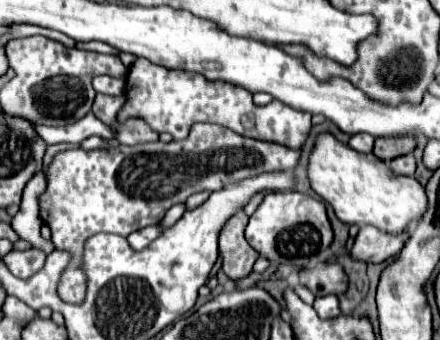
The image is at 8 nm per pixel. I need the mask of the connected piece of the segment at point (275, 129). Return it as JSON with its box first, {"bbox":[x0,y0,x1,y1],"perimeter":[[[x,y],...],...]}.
{"bbox":[117,59,311,147],"perimeter":[[[137,59],[127,73],[125,105],[117,113],[117,123],[127,119],[141,119],[155,133],[169,133],[175,141],[183,141],[189,135],[189,125],[195,121],[213,121],[225,125],[251,139],[275,141],[287,147],[301,147],[311,129],[311,115],[295,111],[279,101],[271,101],[265,107],[255,107],[251,93],[229,83],[215,83],[203,79],[203,75],[191,75],[185,71],[171,71],[155,65],[147,59]]]}

